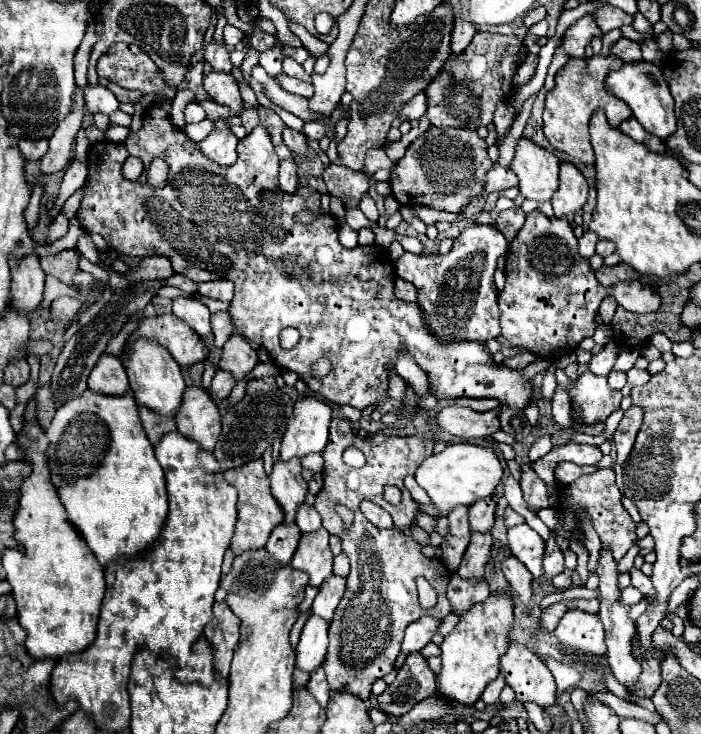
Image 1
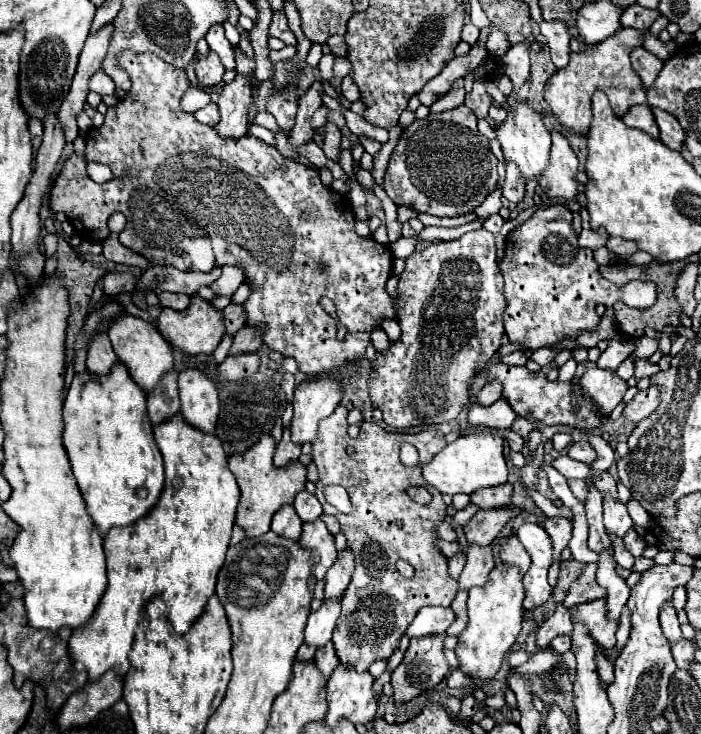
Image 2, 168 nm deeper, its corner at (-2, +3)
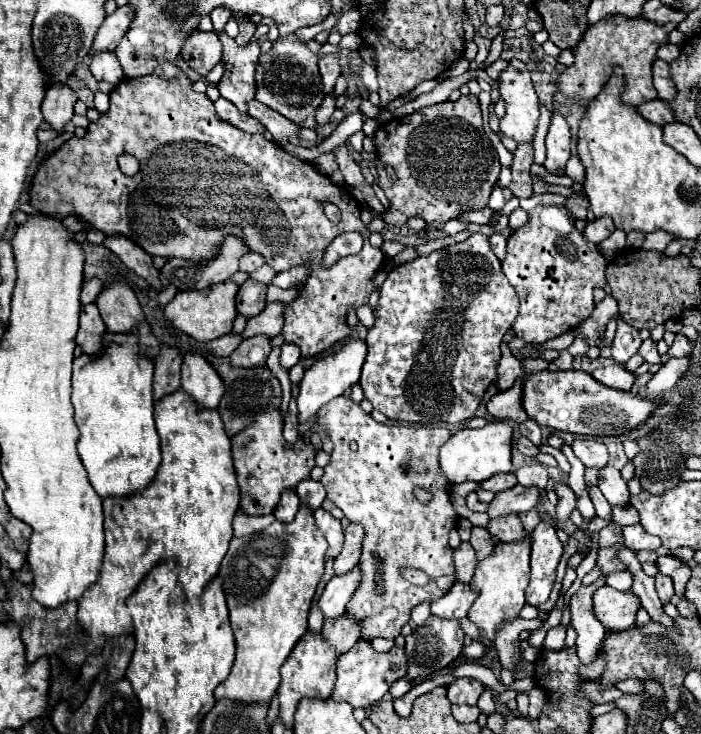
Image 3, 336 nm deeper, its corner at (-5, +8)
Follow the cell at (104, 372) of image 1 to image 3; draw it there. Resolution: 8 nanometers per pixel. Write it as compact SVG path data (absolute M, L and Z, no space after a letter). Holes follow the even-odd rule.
M87 304L81 308L81 320L79 320L79 332L77 332L77 344L83 348L85 354L97 356L103 350L103 338L105 338L105 324L99 316L99 310L95 304Z

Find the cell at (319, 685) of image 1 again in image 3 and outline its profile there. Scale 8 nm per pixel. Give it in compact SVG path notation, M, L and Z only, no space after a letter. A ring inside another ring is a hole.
M345 614L339 620L325 620L321 636L341 656L343 652L349 652L355 646L359 638L359 628L355 628L355 624L351 624L351 620L347 620L347 614Z

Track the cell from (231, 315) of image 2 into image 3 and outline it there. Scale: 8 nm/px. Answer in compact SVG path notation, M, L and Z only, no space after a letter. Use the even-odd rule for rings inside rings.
M247 280L237 292L237 312L245 318L257 316L265 308L267 286L255 280Z

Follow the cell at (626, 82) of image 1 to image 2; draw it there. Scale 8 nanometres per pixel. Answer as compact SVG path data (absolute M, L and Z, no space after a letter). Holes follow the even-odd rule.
M652 109L654 111L654 117L656 117L656 123L660 127L660 141L672 149L672 151L682 151L682 145L684 145L684 129L680 127L680 123L668 115L666 111L660 111L660 109Z

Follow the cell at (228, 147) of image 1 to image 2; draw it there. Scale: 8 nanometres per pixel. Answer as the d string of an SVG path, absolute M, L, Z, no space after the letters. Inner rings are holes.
M236 75L232 83L226 83L220 97L218 107L222 121L216 125L216 131L222 137L244 137L248 133L248 109L252 99L252 87L250 77Z

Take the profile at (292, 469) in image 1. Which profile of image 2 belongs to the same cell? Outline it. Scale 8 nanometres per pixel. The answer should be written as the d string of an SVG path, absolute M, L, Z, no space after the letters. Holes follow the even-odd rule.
M284 427L284 435L282 435L280 443L276 445L274 463L276 463L278 467L284 467L286 463L290 463L290 461L294 461L294 459L298 459L298 457L300 457L300 445L292 443L292 439L290 439L290 429Z

